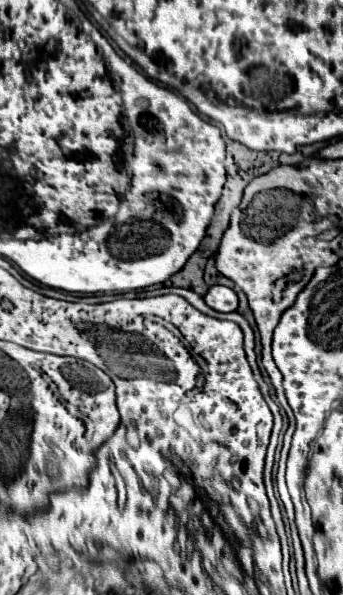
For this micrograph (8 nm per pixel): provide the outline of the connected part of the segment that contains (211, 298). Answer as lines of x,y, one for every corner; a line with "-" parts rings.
212,286
206,296
204,296
204,302
218,310
218,312
234,312
238,308
238,296
234,290
226,288
226,286

